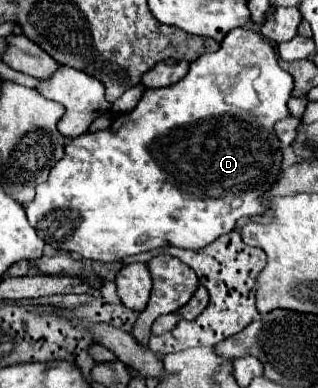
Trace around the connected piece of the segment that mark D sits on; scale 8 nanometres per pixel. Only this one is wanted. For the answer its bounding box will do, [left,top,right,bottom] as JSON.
[25,28,293,262]

